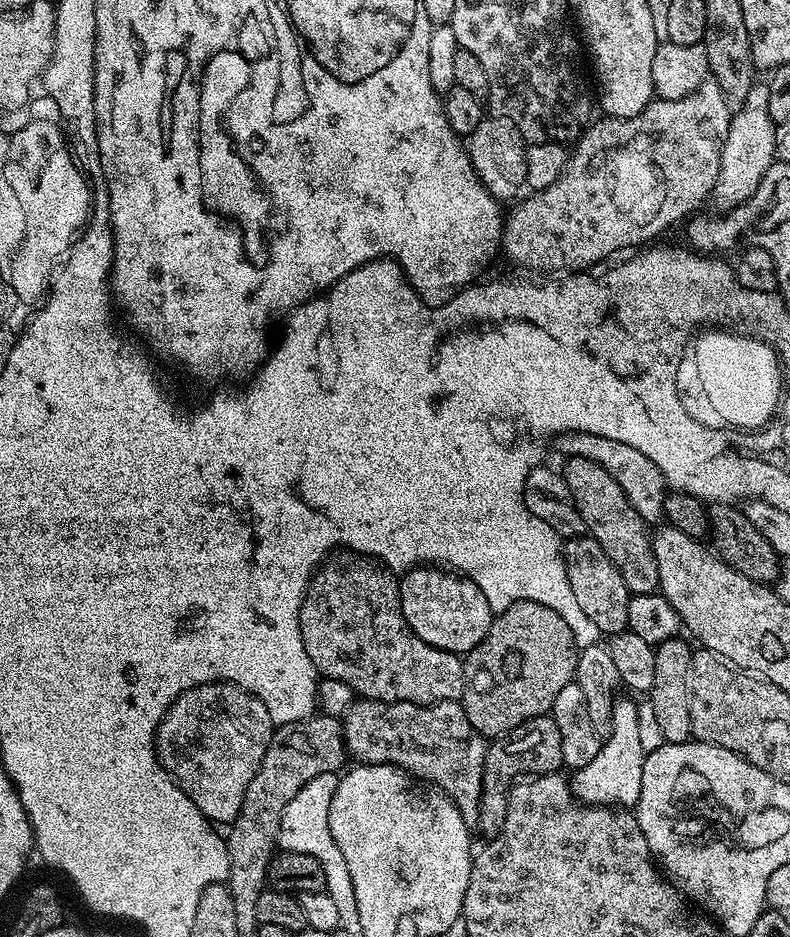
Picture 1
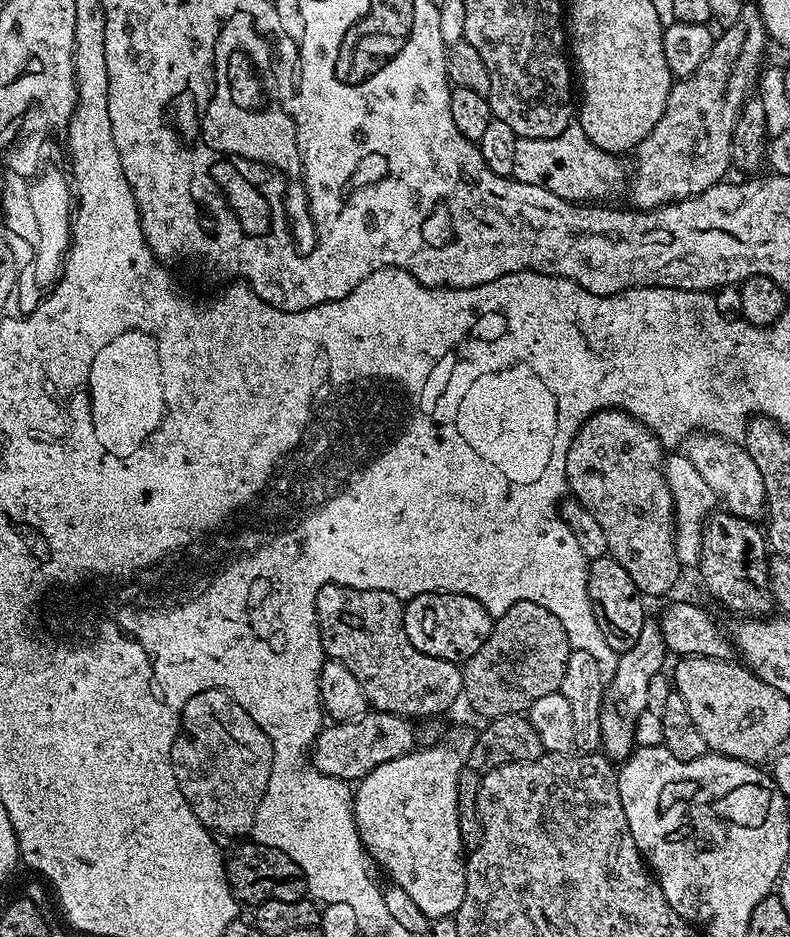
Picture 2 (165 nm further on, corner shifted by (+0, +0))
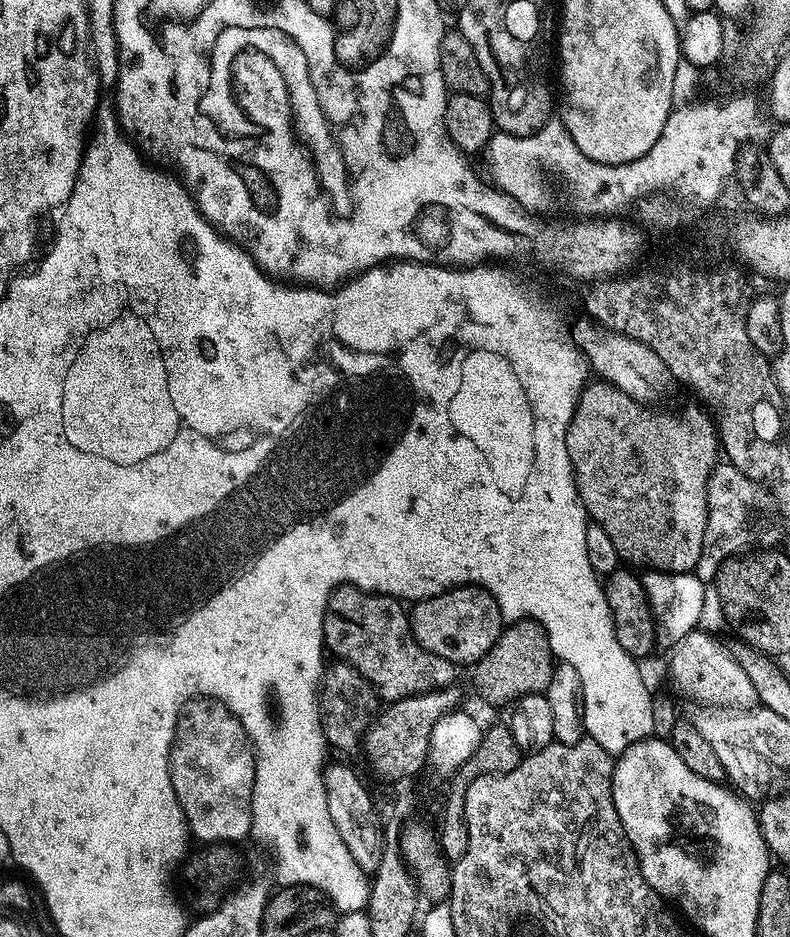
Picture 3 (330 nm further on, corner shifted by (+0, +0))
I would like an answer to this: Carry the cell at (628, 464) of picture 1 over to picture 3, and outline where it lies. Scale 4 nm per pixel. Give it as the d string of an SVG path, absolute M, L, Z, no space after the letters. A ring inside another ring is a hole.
M717 463L708 479L708 517L695 576L705 582L715 581L717 570L728 557L743 553L749 546L759 545L756 543L772 528L772 516L774 520L774 501L765 489L746 478L746 474L733 464Z

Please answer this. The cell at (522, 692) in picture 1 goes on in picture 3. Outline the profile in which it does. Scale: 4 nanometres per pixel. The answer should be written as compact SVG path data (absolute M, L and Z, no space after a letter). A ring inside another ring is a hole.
M518 620L509 623L494 646L476 661L471 669L472 684L486 703L512 706L523 696L547 693L553 667L554 657L544 627L534 620Z

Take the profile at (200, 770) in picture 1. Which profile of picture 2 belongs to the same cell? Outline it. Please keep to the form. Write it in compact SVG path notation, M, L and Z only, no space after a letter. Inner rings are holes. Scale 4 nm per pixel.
M211 688L194 694L180 715L180 730L172 747L172 765L178 778L178 786L190 802L190 810L205 824L209 832L224 836L240 836L257 823L256 811L268 788L272 773L272 743L270 738L242 710L242 706L222 688Z

